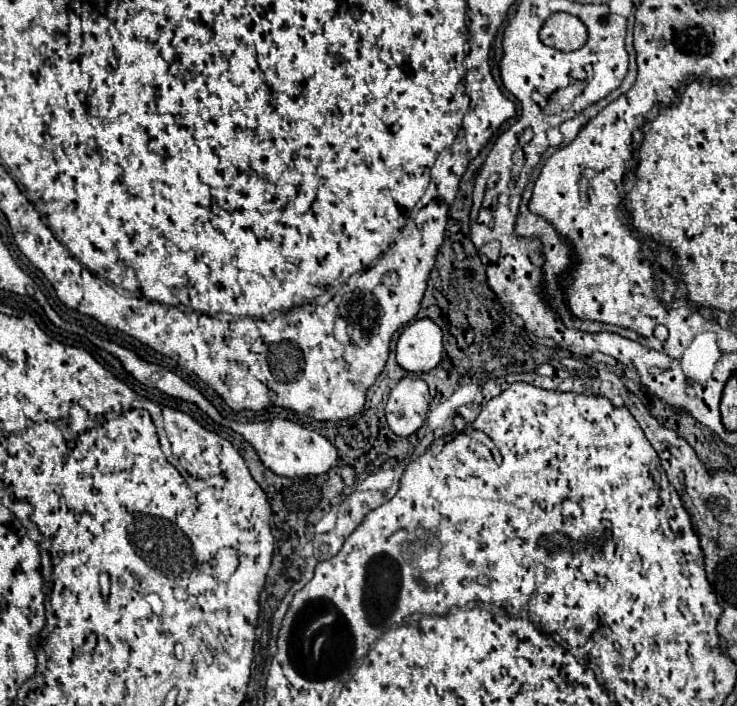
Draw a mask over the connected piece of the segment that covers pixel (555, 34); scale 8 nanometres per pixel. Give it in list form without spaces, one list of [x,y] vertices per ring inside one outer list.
[[[570,13],[550,15],[540,29],[540,41],[558,51],[576,51],[586,43],[586,39],[584,23]]]

